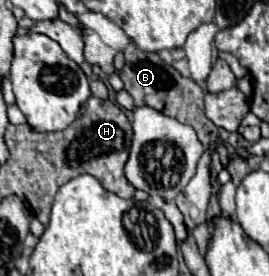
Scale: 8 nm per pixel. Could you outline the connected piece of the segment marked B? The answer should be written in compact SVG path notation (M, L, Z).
M135 44L125 46L123 56L125 56L125 66L119 72L119 76L121 76L123 84L125 84L125 90L133 96L135 106L147 104L147 106L159 110L165 116L177 118L179 122L193 126L199 140L205 146L219 138L219 128L213 122L209 122L209 118L205 118L205 114L203 114L203 96L205 96L205 92L203 92L203 88L199 84L195 84L191 78L183 78L173 66L165 64L159 58L159 54L143 52Z

